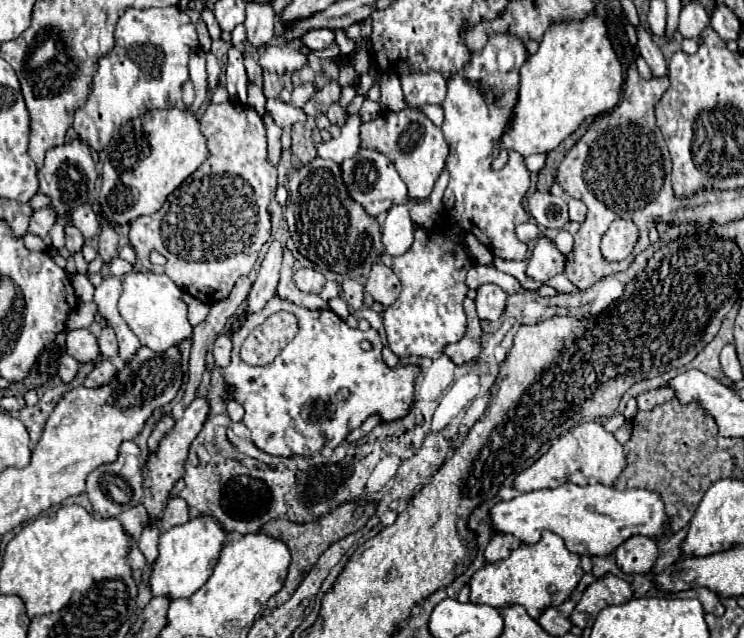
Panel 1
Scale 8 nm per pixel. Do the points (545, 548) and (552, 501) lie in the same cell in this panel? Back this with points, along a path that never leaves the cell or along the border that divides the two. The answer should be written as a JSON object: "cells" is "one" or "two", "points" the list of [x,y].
{"cells":"two","points":[[521,544],[531,545],[538,543],[541,534],[548,530],[564,540],[564,545],[568,548],[568,551],[581,556]]}

